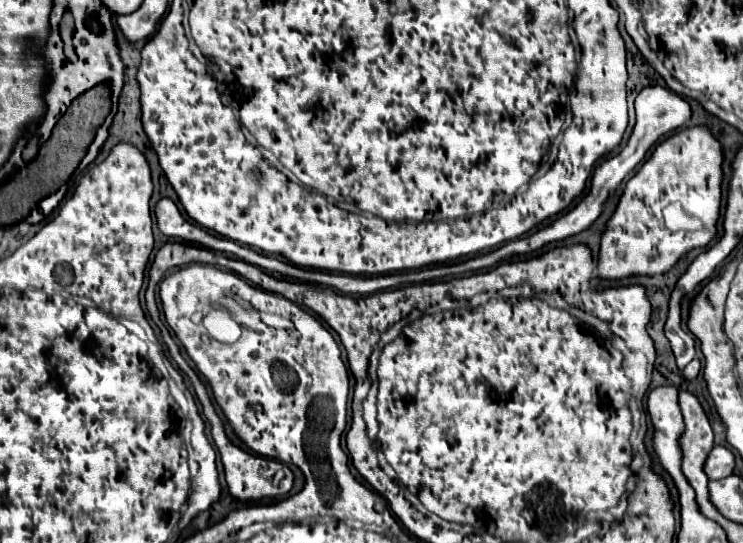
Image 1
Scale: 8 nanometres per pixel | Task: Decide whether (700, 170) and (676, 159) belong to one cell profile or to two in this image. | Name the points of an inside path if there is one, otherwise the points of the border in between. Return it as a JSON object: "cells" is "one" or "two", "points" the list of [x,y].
{"cells":"one","points":[[688,171]]}

